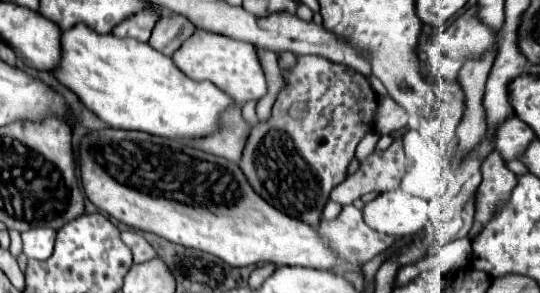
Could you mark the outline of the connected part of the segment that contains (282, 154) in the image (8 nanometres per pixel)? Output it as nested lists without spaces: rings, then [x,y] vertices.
[[[314,55],[296,57],[296,63],[282,69],[286,81],[284,89],[278,93],[272,107],[272,117],[266,123],[258,123],[244,147],[240,169],[248,177],[254,191],[264,197],[278,211],[306,221],[312,227],[320,225],[322,209],[328,201],[330,191],[346,179],[346,169],[354,159],[358,143],[372,131],[376,131],[378,97],[368,81],[368,77]]]

